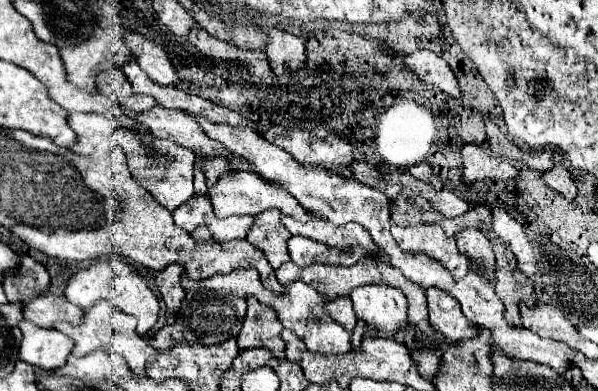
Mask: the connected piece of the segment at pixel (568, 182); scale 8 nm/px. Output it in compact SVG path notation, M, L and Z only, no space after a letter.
M555 153L553 159L555 159L555 167L553 167L551 171L545 171L545 173L543 173L543 181L545 181L551 189L555 189L557 193L561 193L567 201L571 201L571 199L577 197L577 185L575 185L575 181L573 181L569 169L567 169L565 163L563 163L563 157L561 157L559 153Z

